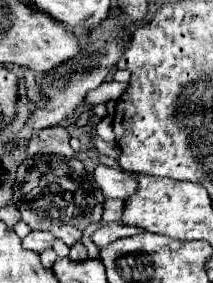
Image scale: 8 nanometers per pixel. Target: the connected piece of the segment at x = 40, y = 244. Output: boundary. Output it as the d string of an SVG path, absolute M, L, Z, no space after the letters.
M29 232L29 234L23 238L23 248L41 254L43 250L51 248L53 240L55 240L55 238L51 236L51 232Z

